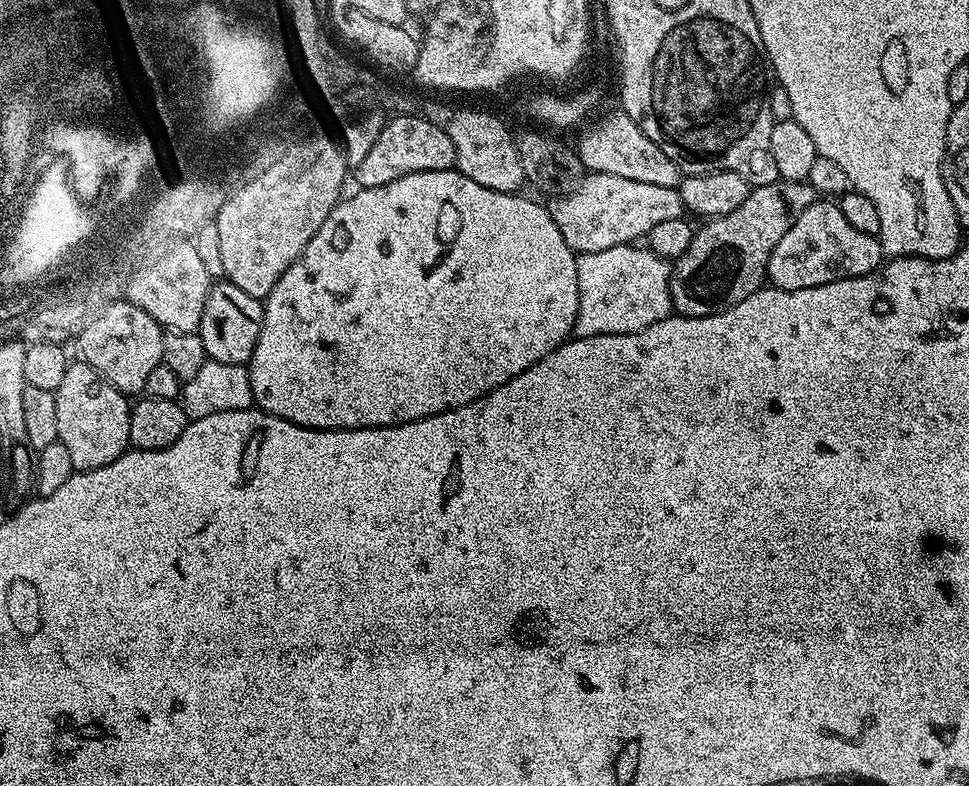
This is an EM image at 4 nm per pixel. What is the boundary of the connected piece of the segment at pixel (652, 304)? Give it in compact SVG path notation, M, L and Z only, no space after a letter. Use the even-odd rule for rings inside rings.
M635 243L610 246L610 250L577 255L578 318L576 336L634 334L673 315L670 278L672 264Z

